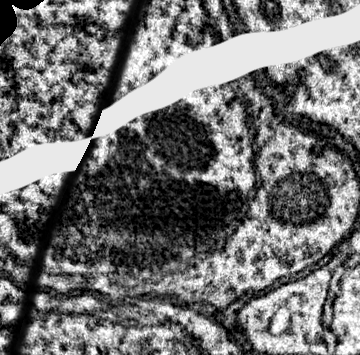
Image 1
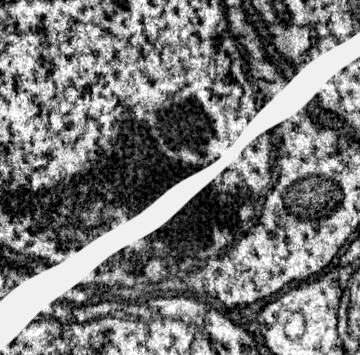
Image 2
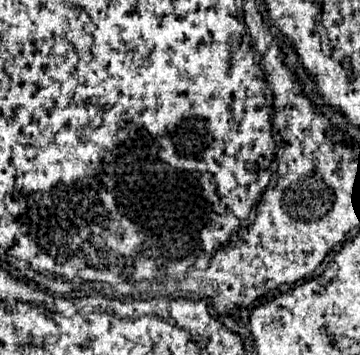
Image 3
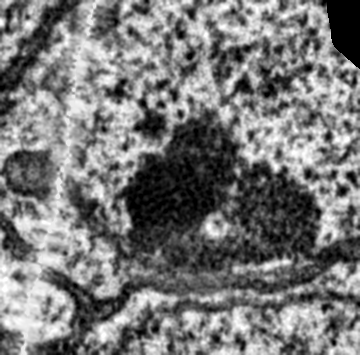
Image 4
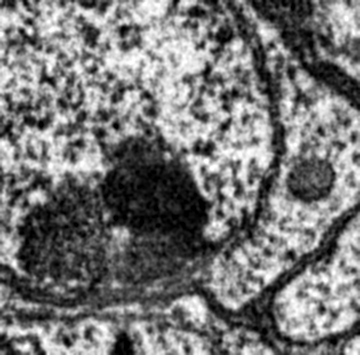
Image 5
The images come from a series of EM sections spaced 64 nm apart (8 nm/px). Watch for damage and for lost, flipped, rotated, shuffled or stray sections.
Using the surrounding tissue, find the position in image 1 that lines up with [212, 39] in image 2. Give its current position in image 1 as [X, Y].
[196, 26]

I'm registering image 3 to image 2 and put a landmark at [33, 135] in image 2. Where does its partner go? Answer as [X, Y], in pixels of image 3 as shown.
[34, 133]

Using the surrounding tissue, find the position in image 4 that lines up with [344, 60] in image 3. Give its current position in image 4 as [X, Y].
[1, 33]

